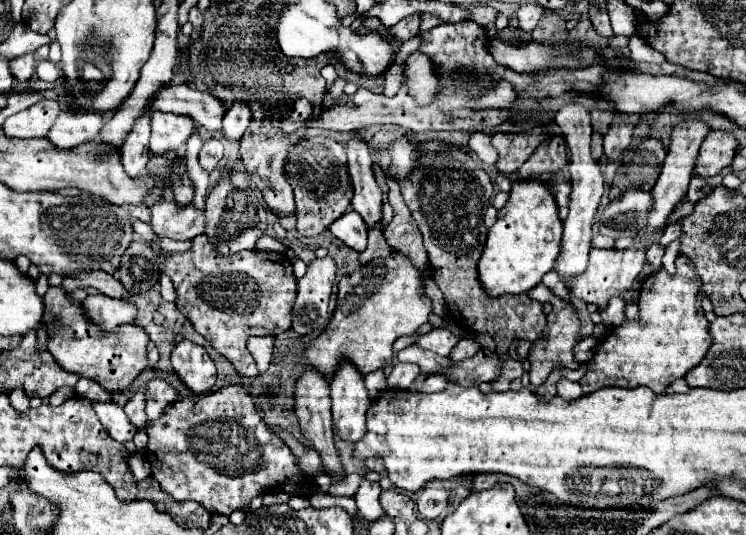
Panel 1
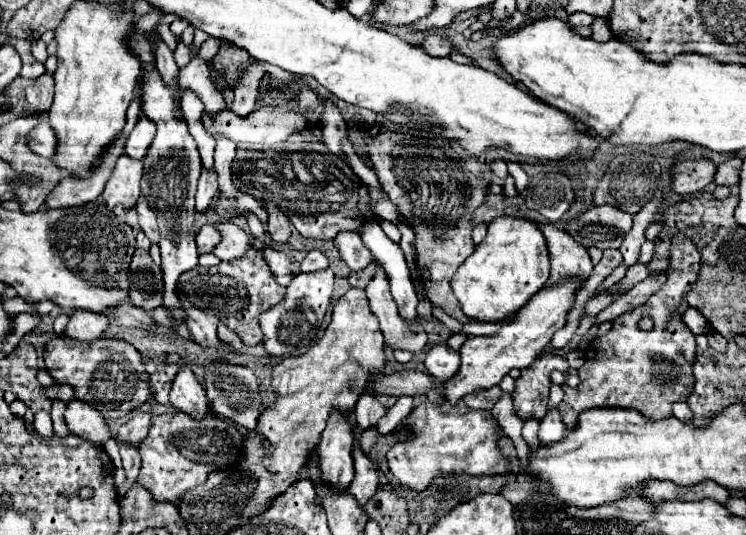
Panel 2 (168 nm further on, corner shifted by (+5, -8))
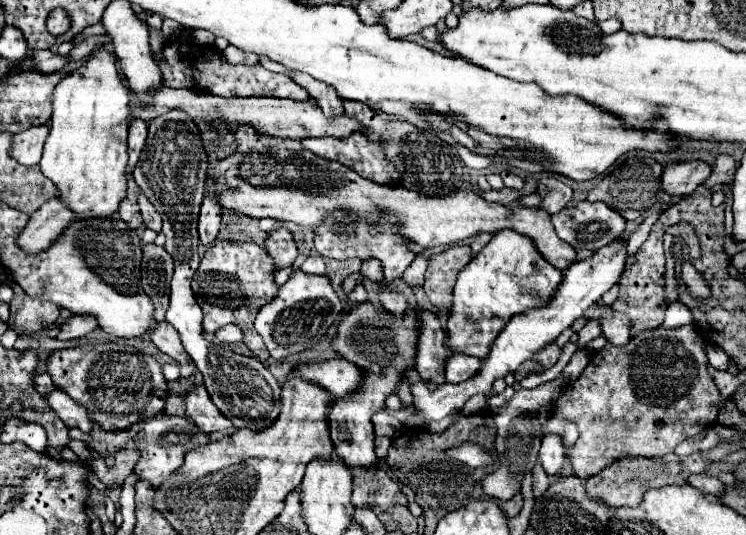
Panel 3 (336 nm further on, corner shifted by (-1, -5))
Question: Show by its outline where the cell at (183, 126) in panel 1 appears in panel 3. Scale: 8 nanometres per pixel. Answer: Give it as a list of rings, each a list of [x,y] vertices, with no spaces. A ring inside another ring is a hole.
[[[132,120],[130,122],[130,128],[128,128],[128,156],[130,156],[128,166],[130,168],[134,168],[138,158],[140,158],[146,134],[148,134],[148,124],[144,120]]]

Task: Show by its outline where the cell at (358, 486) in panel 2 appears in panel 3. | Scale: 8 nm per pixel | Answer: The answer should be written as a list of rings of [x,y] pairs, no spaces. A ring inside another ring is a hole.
[[[372,302],[360,304],[340,318],[338,332],[332,340],[332,350],[364,372],[360,388],[356,388],[356,392],[348,396],[334,398],[328,412],[334,454],[346,464],[370,468],[378,460],[374,454],[372,414],[384,408],[384,400],[396,392],[396,386],[406,376],[406,370],[416,366],[418,328],[418,320],[400,320],[392,316],[386,308]]]

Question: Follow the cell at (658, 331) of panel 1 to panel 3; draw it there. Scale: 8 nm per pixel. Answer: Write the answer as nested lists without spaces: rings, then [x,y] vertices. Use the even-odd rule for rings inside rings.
[[[668,330],[668,332],[656,332],[656,334],[640,334],[634,336],[626,346],[612,346],[606,344],[602,350],[594,352],[590,358],[590,364],[586,366],[586,370],[582,372],[582,376],[574,382],[568,384],[568,388],[562,390],[562,396],[556,400],[554,408],[552,408],[552,416],[558,420],[570,420],[578,426],[578,440],[574,446],[566,446],[566,456],[570,458],[570,466],[572,466],[572,476],[584,480],[590,476],[596,476],[600,470],[604,470],[606,466],[610,466],[612,462],[618,462],[622,458],[644,458],[644,456],[664,456],[668,452],[674,452],[674,448],[686,440],[696,436],[698,432],[706,430],[710,424],[716,422],[718,418],[718,400],[720,400],[720,392],[716,388],[716,384],[712,382],[710,374],[708,374],[708,358],[706,352],[702,348],[704,340],[700,340],[700,334],[696,330]]]

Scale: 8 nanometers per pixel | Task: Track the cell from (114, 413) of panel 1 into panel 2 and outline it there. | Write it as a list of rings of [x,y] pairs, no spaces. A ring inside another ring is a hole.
[[[78,399],[68,403],[66,425],[70,431],[74,431],[74,435],[82,435],[92,443],[106,443],[110,439],[110,429],[100,411]]]

